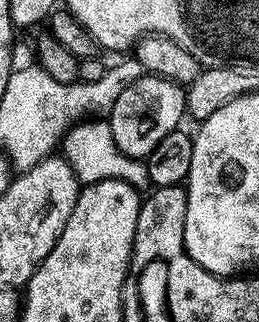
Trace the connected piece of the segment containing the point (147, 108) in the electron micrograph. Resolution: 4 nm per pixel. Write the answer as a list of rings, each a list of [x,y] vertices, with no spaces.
[[[144,74],[134,84],[121,90],[121,98],[113,102],[109,113],[109,123],[113,130],[113,142],[117,142],[126,156],[145,158],[165,138],[165,134],[176,131],[185,120],[187,93],[184,85],[174,84],[160,76]]]

